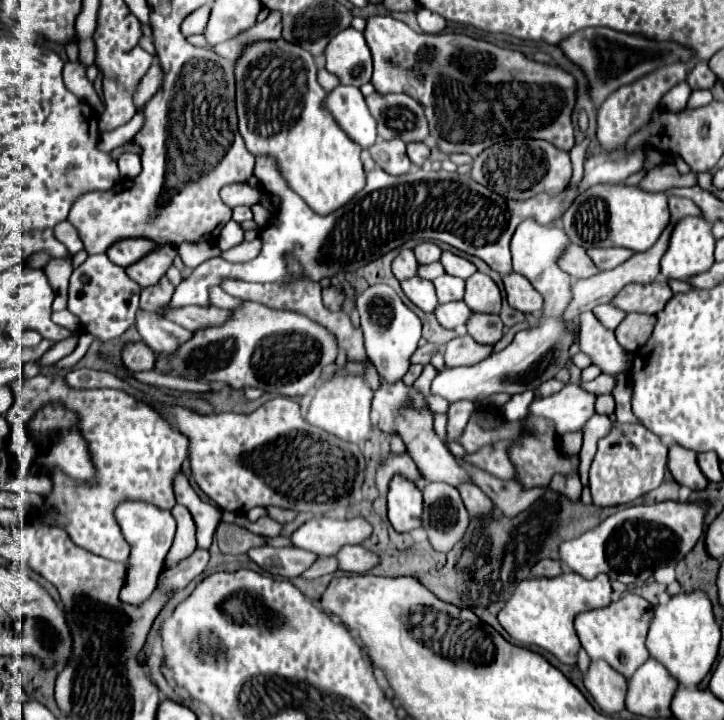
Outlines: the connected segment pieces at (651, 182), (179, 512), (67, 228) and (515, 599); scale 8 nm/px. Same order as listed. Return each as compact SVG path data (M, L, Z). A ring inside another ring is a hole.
M662 163L654 169L650 169L644 179L640 181L640 189L644 191L668 191L672 187L692 187L696 185L696 175L680 175L678 169L670 163Z
M174 505L172 515L176 519L182 519L182 525L178 525L174 545L172 545L172 549L166 557L166 563L164 563L164 567L168 565L168 569L174 567L180 559L194 553L194 549L196 549L196 537L194 537L196 529L194 529L194 521L192 521L192 515L188 513L188 509L184 509L184 505Z
M68 221L58 223L58 225L54 227L54 235L56 235L56 239L58 239L60 243L66 245L66 249L68 249L72 255L76 255L76 253L82 249L82 241L80 241L76 229L74 229Z
M560 573L552 579L530 577L516 583L512 597L506 601L504 609L498 613L498 621L514 641L536 645L552 653L558 661L566 665L574 665L580 649L580 641L574 631L574 617L588 609L606 607L610 603L610 593L612 593L610 579L604 573L596 575L590 581L576 573Z

